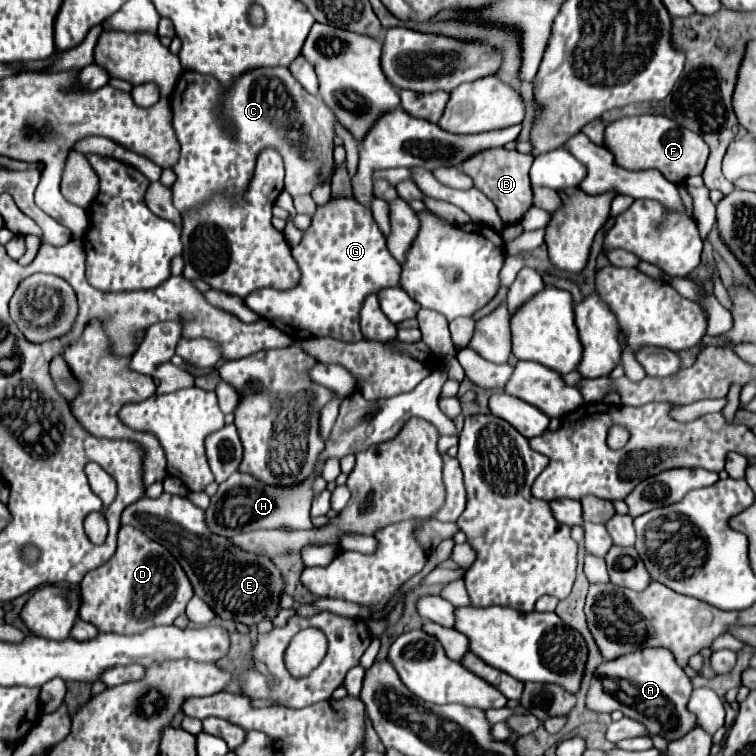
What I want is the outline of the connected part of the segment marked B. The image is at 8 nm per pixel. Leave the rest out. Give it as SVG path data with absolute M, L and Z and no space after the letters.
M493 148L485 150L485 154L477 154L461 166L465 174L469 174L475 182L475 188L481 190L495 206L505 224L517 224L525 216L525 212L533 206L533 190L529 182L529 168L533 164L531 154L521 154L517 150Z

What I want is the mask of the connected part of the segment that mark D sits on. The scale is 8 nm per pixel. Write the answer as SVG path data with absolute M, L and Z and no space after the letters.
M121 526L119 538L117 538L117 552L113 554L109 562L85 574L85 578L81 580L81 598L83 598L81 608L79 608L81 620L89 620L101 632L135 634L153 626L173 624L173 620L185 612L187 602L193 598L193 588L189 586L189 580L181 564L169 554L169 550L165 550L159 542L149 540L139 528Z

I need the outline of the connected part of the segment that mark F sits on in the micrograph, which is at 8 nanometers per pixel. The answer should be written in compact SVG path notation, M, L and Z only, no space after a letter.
M633 116L633 118L621 118L611 122L605 128L605 142L607 148L615 154L617 164L627 170L649 170L657 168L665 178L679 184L685 182L687 176L701 174L709 156L709 146L699 134L693 134L691 130L679 126L677 122L665 118L665 116Z

